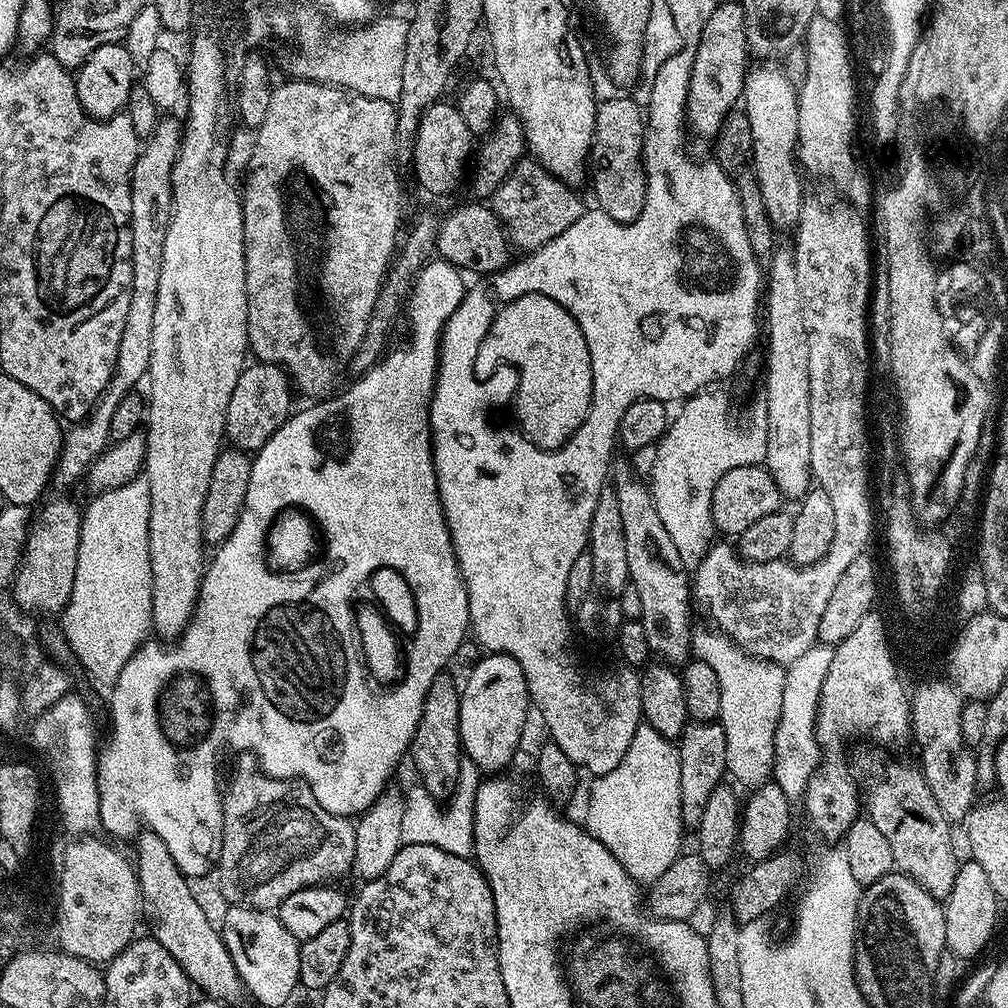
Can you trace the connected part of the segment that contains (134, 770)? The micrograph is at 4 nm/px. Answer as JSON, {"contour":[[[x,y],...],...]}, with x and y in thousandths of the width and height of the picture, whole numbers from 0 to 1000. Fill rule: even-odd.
{"contour":[[[433,256],[421,263],[415,270],[412,282],[409,283],[407,293],[403,298],[403,317],[405,313],[405,342],[402,345],[393,345],[384,350],[376,359],[374,359],[361,372],[354,372],[346,383],[345,389],[338,388],[336,391],[330,392],[328,395],[318,396],[316,399],[310,399],[307,405],[291,408],[286,414],[286,418],[280,423],[276,423],[276,427],[272,427],[270,434],[258,443],[257,448],[250,452],[250,465],[248,466],[248,482],[244,482],[244,498],[240,510],[236,514],[236,518],[232,522],[230,529],[222,536],[221,540],[213,545],[214,553],[209,553],[208,559],[203,563],[202,574],[198,576],[198,592],[194,595],[194,603],[190,607],[190,616],[187,618],[182,629],[177,634],[161,638],[158,634],[151,633],[139,640],[139,644],[129,653],[129,657],[125,657],[125,661],[121,661],[121,669],[117,669],[114,679],[110,680],[111,687],[111,734],[102,735],[101,741],[97,746],[95,755],[96,782],[99,789],[99,818],[102,824],[107,824],[108,830],[111,829],[133,829],[142,821],[147,822],[161,831],[164,835],[169,847],[173,850],[173,855],[184,869],[193,871],[193,869],[202,868],[209,860],[215,858],[219,847],[220,827],[222,826],[222,803],[221,793],[216,782],[216,760],[218,758],[218,750],[222,744],[232,744],[231,746],[249,745],[254,751],[258,765],[266,770],[274,770],[277,774],[288,774],[297,772],[306,777],[310,785],[310,791],[316,796],[321,803],[332,810],[344,810],[346,812],[356,811],[358,806],[363,805],[366,800],[374,794],[381,786],[385,774],[389,770],[389,762],[393,762],[397,758],[397,753],[402,753],[403,747],[409,741],[409,733],[411,732],[411,724],[415,720],[415,712],[419,708],[419,700],[423,692],[423,685],[427,681],[427,677],[431,677],[431,673],[438,670],[441,666],[440,663],[444,659],[444,654],[455,645],[460,639],[460,630],[463,632],[466,627],[464,617],[464,590],[462,589],[462,577],[456,568],[456,563],[452,557],[452,547],[448,541],[446,534],[446,526],[444,519],[440,513],[440,503],[437,500],[437,487],[435,486],[435,478],[433,477],[433,463],[429,457],[429,423],[427,420],[427,406],[429,404],[429,392],[433,390],[433,367],[437,364],[437,333],[440,329],[442,319],[450,308],[454,308],[454,304],[458,300],[462,289],[461,275],[458,273],[457,267],[451,266],[449,262],[444,262],[438,257]],[[332,413],[341,413],[341,421],[345,424],[345,429],[349,434],[345,437],[345,449],[338,456],[332,456],[329,452],[321,452],[319,445],[313,441],[313,428],[320,423],[324,417],[329,417]],[[385,562],[393,562],[400,564],[403,574],[409,577],[409,597],[411,597],[411,625],[393,625],[393,615],[385,609],[383,601],[379,599],[379,595],[375,593],[373,585],[371,585],[371,577],[363,575],[367,573],[367,565],[385,565]],[[417,607],[425,607],[425,619],[448,619],[448,623],[444,623],[444,627],[433,627],[433,623],[429,623],[429,627],[425,627],[425,623],[413,623],[413,619],[417,619]],[[433,631],[444,631],[444,635],[440,635],[439,641],[433,640]]]}

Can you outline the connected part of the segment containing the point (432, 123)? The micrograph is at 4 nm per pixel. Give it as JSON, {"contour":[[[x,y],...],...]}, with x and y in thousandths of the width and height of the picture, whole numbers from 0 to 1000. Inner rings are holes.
{"contour":[[[434,101],[428,103],[419,113],[413,130],[413,139],[409,143],[408,170],[413,170],[413,179],[429,194],[440,194],[448,190],[456,182],[461,182],[460,166],[464,163],[464,154],[469,154],[470,136],[466,125],[462,125],[458,113],[451,102]]]}

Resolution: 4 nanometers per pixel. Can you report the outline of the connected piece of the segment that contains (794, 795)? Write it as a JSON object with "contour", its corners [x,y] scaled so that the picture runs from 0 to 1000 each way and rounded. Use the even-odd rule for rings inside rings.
{"contour":[[[812,637],[779,664],[776,712],[769,725],[769,756],[765,771],[787,798],[797,793],[799,782],[813,765],[816,753],[816,746],[810,734],[810,708],[816,674],[823,665],[828,647],[826,640]]]}

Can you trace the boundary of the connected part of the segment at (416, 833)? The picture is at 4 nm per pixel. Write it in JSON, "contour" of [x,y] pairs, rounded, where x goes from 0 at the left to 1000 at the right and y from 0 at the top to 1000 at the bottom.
{"contour":[[[460,752],[456,755],[452,782],[441,798],[432,794],[419,780],[404,783],[399,804],[399,831],[402,837],[435,839],[435,843],[442,843],[442,847],[467,850],[472,839],[470,796],[476,783],[477,773],[476,761],[470,755]]]}

